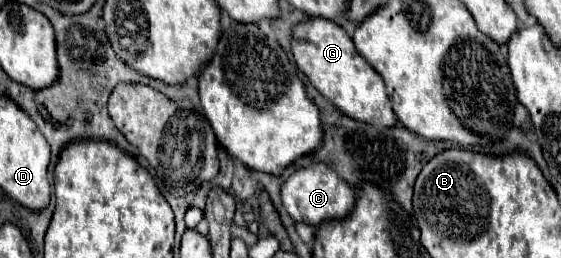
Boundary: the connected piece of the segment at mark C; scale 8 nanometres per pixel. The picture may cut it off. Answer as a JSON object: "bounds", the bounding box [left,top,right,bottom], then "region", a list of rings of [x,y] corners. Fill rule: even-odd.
{"bounds":[282,163,354,225],"region":[[[312,163],[308,167],[296,169],[296,173],[292,173],[284,181],[282,205],[294,221],[308,223],[308,225],[320,225],[326,219],[342,219],[344,215],[348,215],[348,211],[352,211],[354,189],[344,179],[340,179],[328,165]]]}

